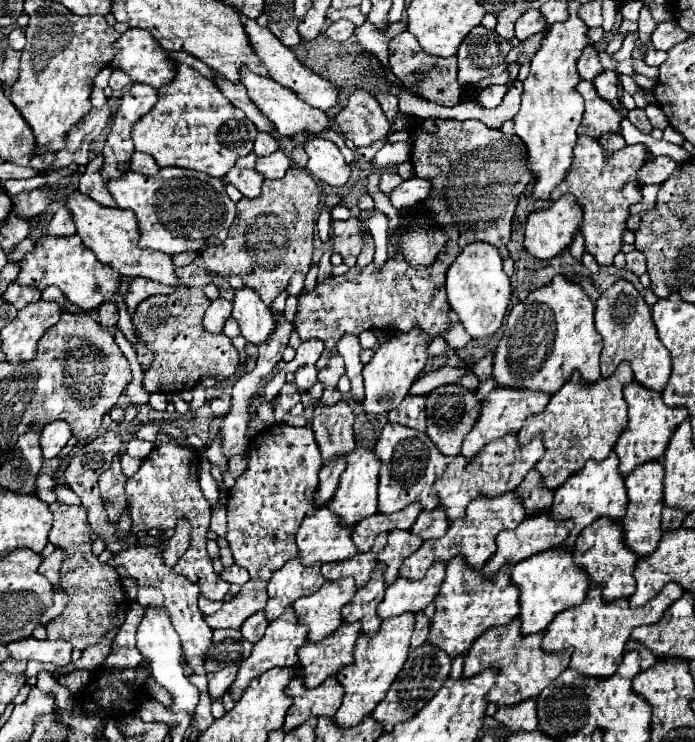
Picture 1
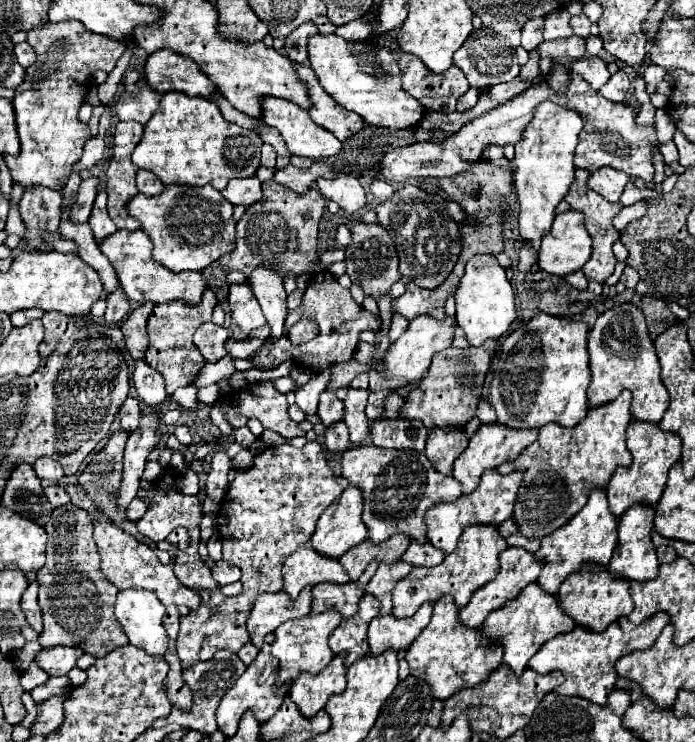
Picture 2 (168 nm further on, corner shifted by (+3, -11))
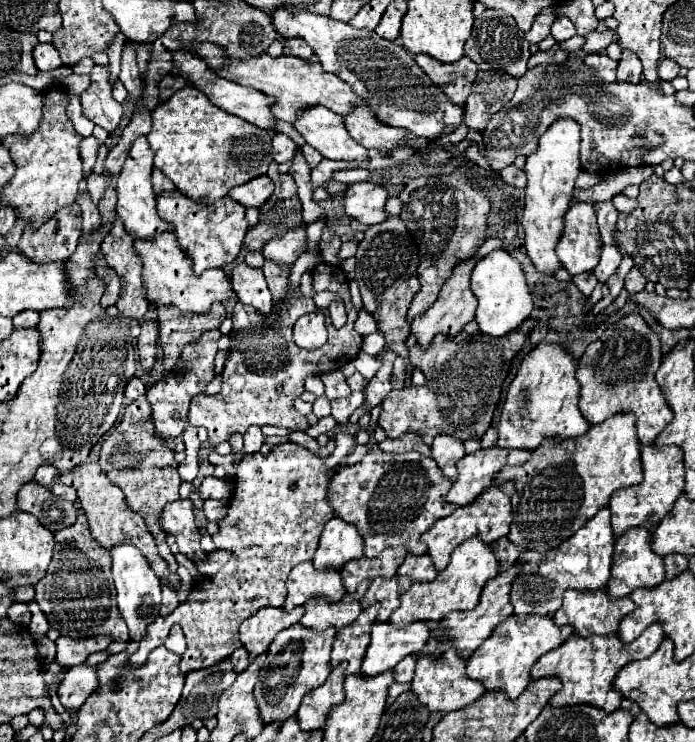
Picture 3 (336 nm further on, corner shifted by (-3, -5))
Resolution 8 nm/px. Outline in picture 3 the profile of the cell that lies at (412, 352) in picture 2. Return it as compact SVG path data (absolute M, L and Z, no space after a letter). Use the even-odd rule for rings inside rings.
M466 260L462 264L458 264L452 272L452 276L448 278L448 282L442 286L438 300L434 302L434 306L430 306L424 314L416 316L412 322L412 334L416 336L416 342L422 350L428 350L428 346L432 344L432 338L442 332L446 336L456 336L464 330L464 326L468 322L474 320L474 310L476 310L476 296L470 290L470 274L474 268L474 260Z

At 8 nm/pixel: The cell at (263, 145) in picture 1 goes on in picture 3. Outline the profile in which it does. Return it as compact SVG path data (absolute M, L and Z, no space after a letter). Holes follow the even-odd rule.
M274 134L272 138L272 156L276 162L288 162L292 160L296 150L296 144L286 134Z

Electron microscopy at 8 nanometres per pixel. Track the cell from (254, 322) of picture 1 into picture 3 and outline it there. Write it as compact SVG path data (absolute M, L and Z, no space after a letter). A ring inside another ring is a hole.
M246 264L234 266L232 290L236 292L238 302L254 306L260 314L272 312L272 294L260 268L250 268Z

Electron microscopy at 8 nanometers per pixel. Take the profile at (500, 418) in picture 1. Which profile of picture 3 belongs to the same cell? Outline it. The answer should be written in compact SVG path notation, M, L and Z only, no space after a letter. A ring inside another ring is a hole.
M500 446L480 448L474 454L466 454L462 460L458 460L458 478L448 494L448 500L456 506L470 504L492 484L494 476L504 464L524 464L530 460L530 454L530 450Z

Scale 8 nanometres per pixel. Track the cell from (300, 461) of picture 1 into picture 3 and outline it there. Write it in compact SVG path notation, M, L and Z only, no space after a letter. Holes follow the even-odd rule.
M338 432L334 442L334 452L326 458L294 442L284 442L266 456L248 454L238 462L238 480L234 482L228 516L218 522L220 532L214 536L216 548L232 550L238 566L232 564L212 578L202 578L170 616L156 618L156 622L148 626L148 634L140 640L140 648L130 658L132 666L144 664L148 654L164 644L170 626L180 624L188 642L184 660L180 662L182 672L208 668L242 646L238 628L246 618L262 606L284 604L286 580L292 566L312 560L320 532L328 518L334 516L328 500L330 470L352 450L354 436ZM284 552L288 552L288 558Z

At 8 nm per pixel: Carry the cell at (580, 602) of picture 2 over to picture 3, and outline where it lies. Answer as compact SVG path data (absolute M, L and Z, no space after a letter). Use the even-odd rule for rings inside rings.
M568 588L568 590L564 590L564 602L562 602L560 610L554 614L554 622L560 626L572 624L576 634L580 634L584 638L594 636L594 634L606 636L606 634L614 634L618 630L620 620L626 614L630 614L634 608L636 606L628 596L614 600L606 594L606 590L574 590L574 588Z

